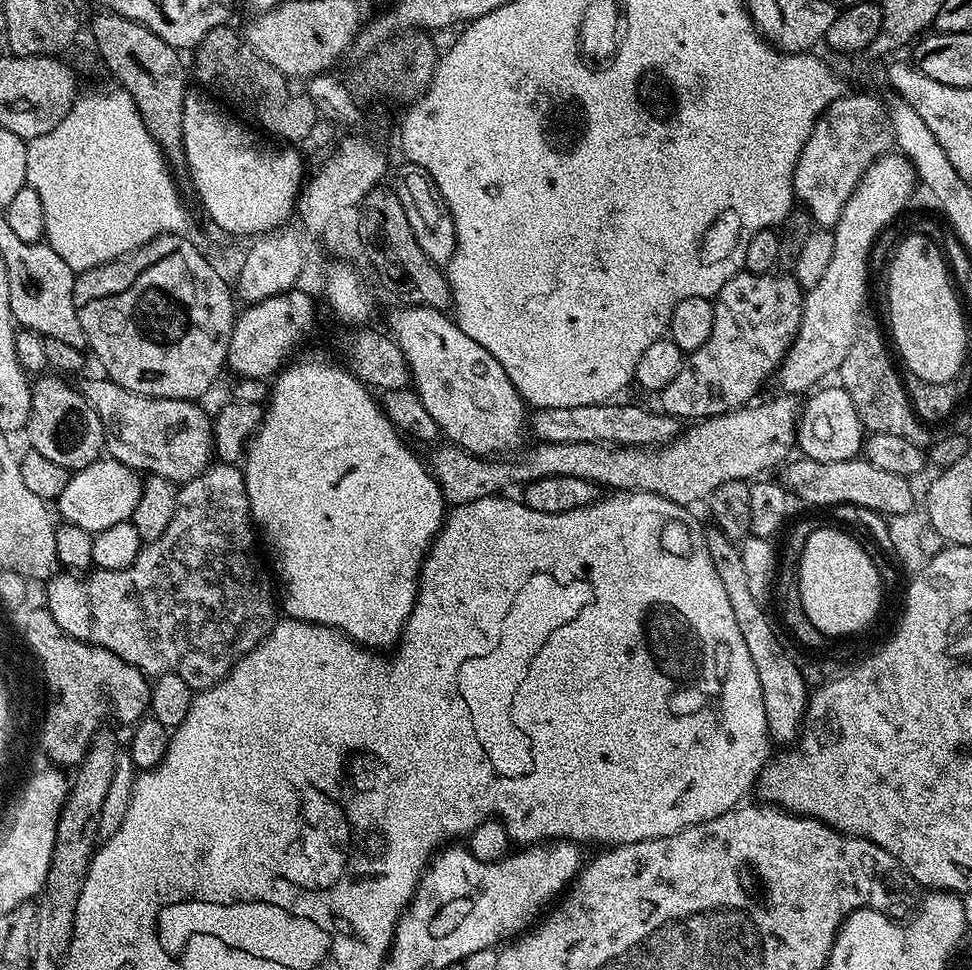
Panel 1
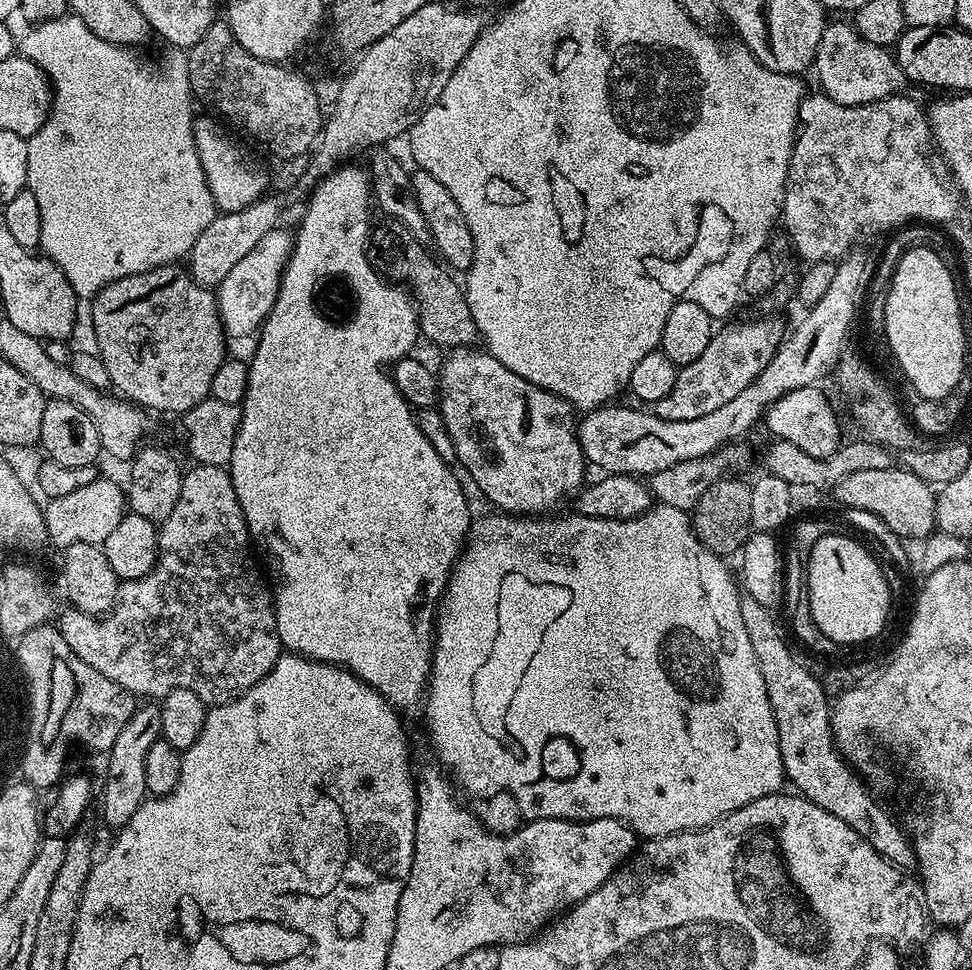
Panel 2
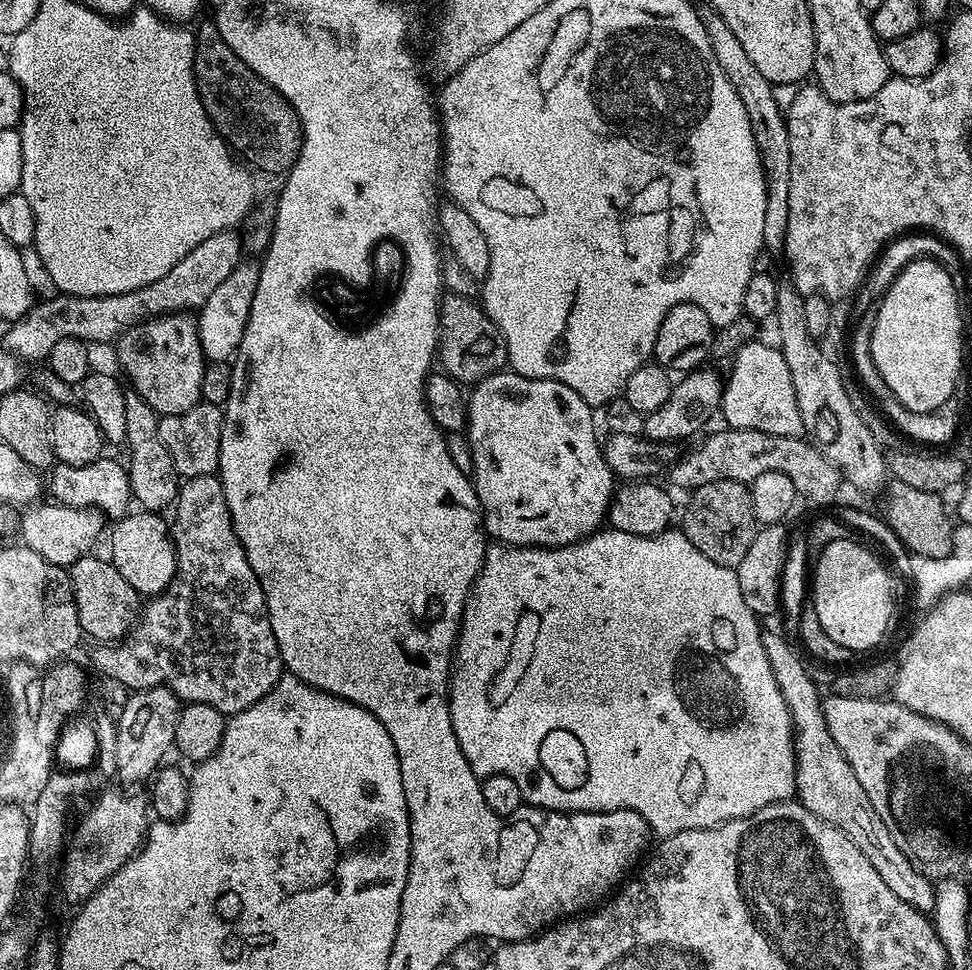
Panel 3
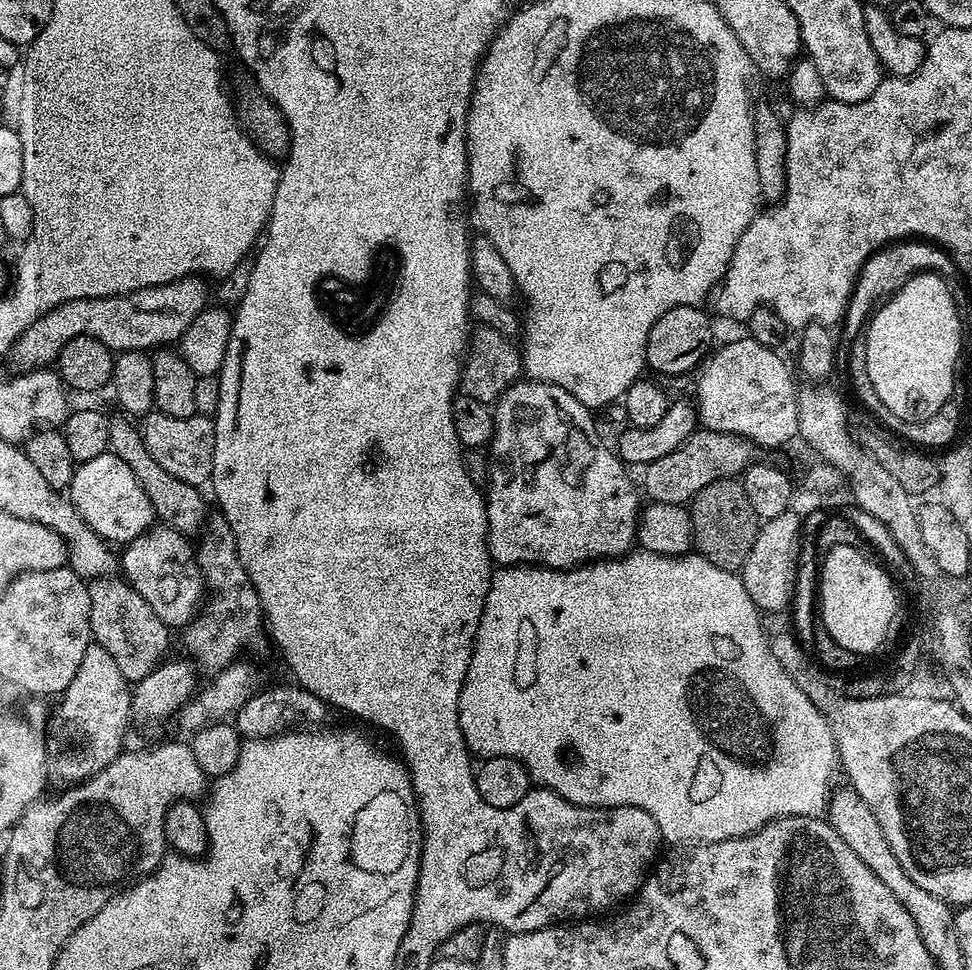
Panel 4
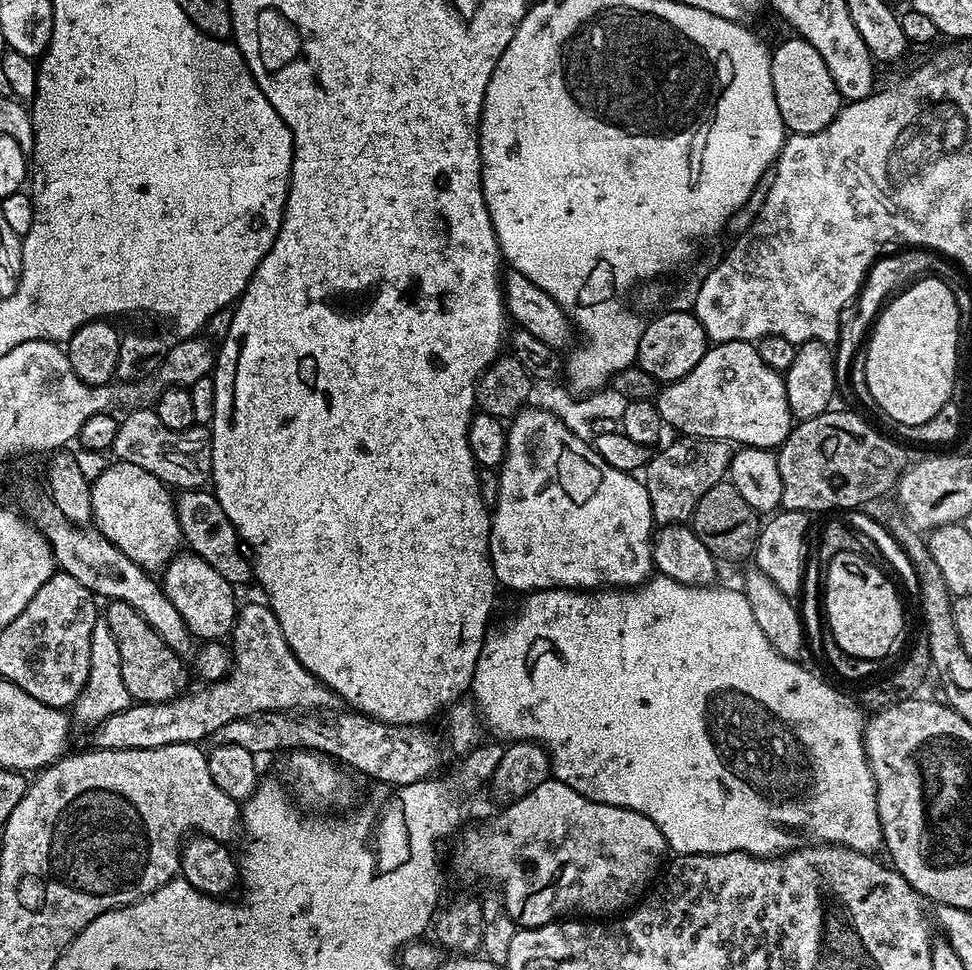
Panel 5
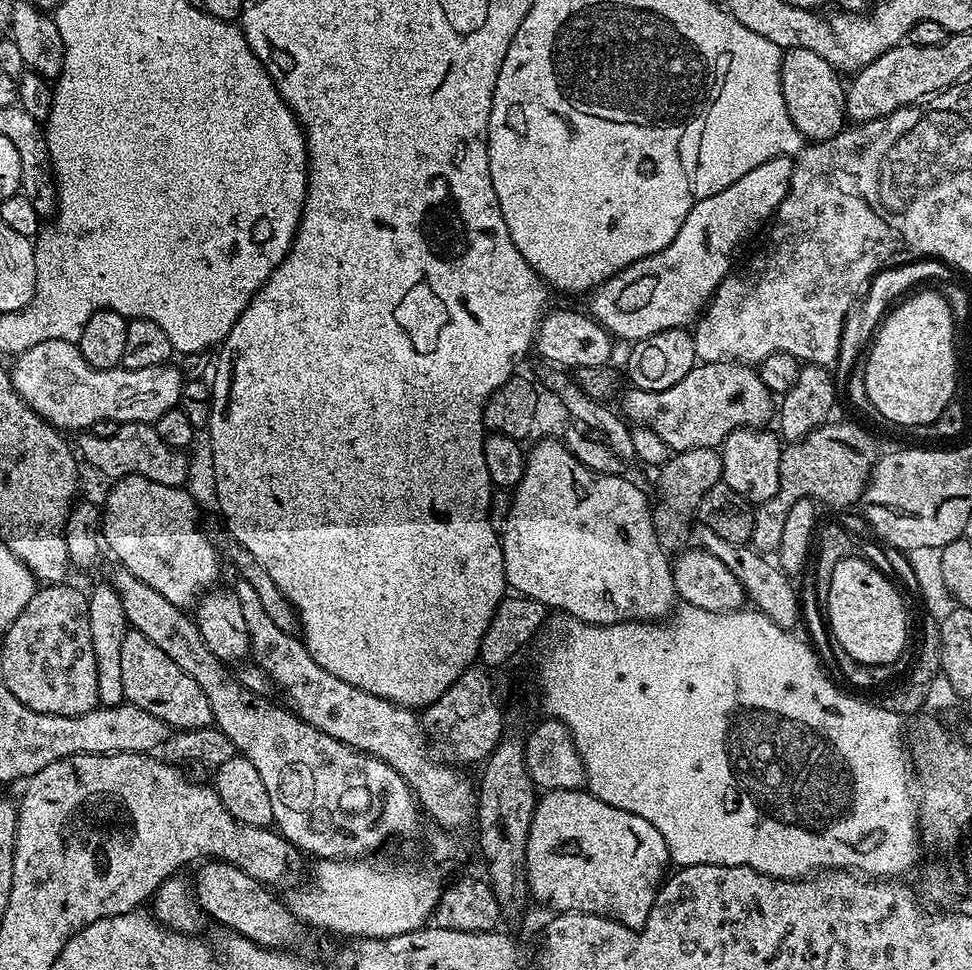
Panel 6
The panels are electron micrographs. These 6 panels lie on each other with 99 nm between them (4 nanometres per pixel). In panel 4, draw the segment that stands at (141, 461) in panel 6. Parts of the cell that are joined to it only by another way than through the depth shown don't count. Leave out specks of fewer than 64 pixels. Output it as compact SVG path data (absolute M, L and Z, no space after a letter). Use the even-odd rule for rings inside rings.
M153 410L143 417L138 429L150 458L154 458L167 473L197 486L207 485L211 481L216 437L216 421L212 416L197 414L190 418L170 418L170 414Z

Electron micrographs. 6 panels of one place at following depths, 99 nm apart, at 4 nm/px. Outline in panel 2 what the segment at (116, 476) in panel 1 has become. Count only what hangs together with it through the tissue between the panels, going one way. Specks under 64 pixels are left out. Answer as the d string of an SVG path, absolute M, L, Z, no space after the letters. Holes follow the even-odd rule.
M97 478L90 482L90 486L78 486L70 494L62 498L48 500L43 505L45 528L48 539L52 544L57 544L57 549L63 550L74 542L90 542L103 545L104 539L118 526L118 522L126 514L126 496L112 480Z

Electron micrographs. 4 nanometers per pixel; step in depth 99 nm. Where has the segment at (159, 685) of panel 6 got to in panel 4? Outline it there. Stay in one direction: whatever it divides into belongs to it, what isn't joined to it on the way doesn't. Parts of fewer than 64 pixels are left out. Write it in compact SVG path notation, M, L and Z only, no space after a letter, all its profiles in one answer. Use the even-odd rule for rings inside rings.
M115 575L101 576L88 584L90 594L89 626L91 639L114 657L122 678L130 682L144 680L162 663L168 648L170 629L154 614L150 602L138 594L128 581Z

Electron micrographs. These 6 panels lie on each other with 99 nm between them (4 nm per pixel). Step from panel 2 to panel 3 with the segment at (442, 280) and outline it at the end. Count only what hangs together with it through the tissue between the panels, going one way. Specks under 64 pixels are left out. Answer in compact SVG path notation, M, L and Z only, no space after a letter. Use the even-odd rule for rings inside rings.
M445 295L440 301L440 343L438 364L447 375L453 376L462 386L475 386L482 378L501 371L508 363L508 351L503 334L494 326L483 307L475 299L464 296Z

